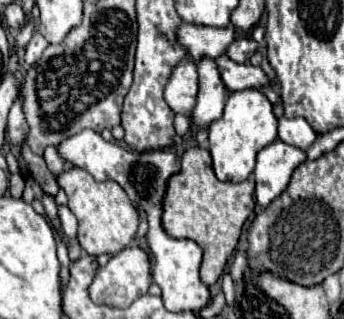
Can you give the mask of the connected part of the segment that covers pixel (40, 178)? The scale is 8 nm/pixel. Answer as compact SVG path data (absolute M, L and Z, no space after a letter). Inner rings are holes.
M25 142L21 144L21 158L25 160L25 164L27 164L27 168L29 168L31 176L33 176L33 178L35 178L35 182L43 188L43 192L47 192L47 194L55 196L55 194L57 194L57 190L59 190L59 184L57 184L57 180L53 178L53 174L49 172L49 168L47 168L45 160L43 160L41 156L33 154Z

